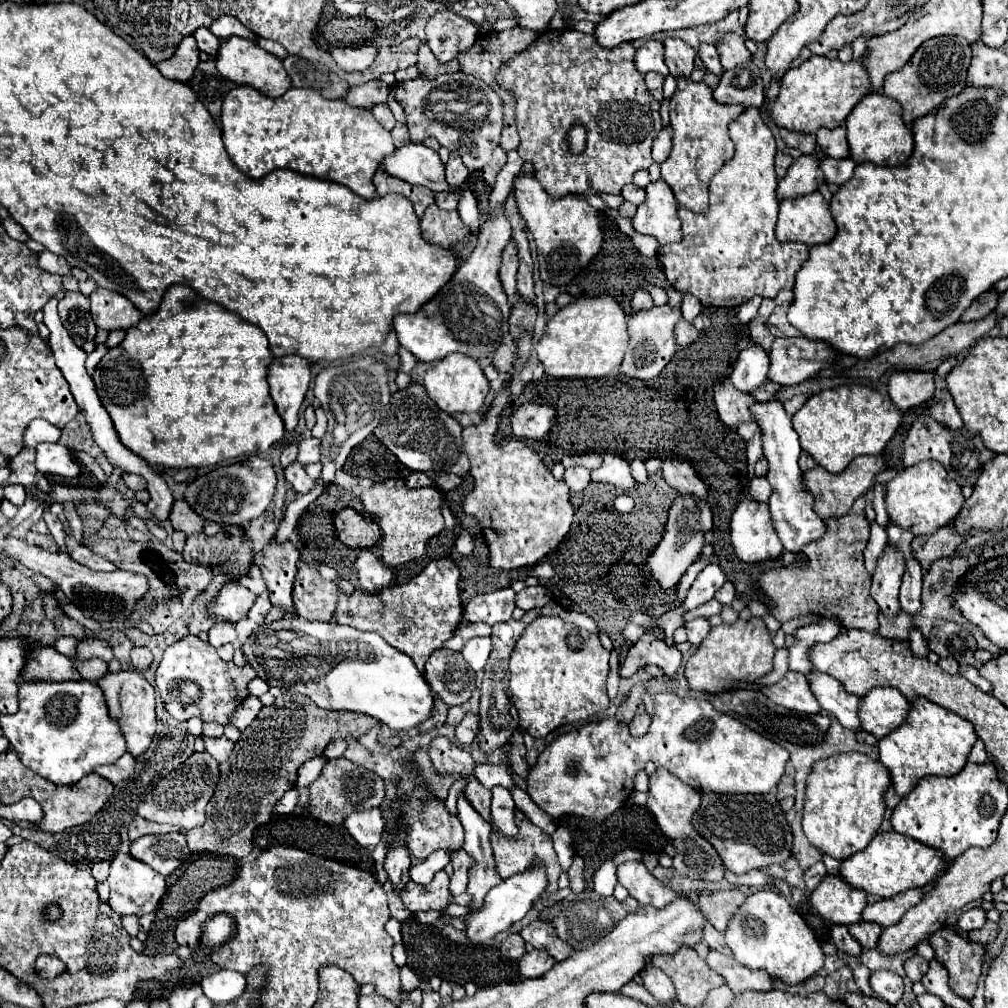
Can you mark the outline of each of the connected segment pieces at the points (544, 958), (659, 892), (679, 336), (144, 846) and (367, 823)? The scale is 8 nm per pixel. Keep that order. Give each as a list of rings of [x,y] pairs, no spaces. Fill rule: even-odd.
[[[534,949],[518,961],[518,971],[524,979],[534,979],[534,977],[542,977],[544,973],[548,973],[554,967],[554,963],[556,961],[548,953]]]
[[[624,861],[618,865],[618,881],[640,905],[664,907],[678,897],[678,893],[664,887],[642,861]]]
[[[680,321],[680,323],[674,327],[674,337],[676,337],[676,343],[678,343],[678,345],[690,345],[690,343],[698,337],[698,331],[692,327],[692,323]]]
[[[178,831],[166,835],[144,835],[130,845],[130,853],[162,875],[170,875],[190,855],[186,837]]]
[[[380,809],[350,813],[350,817],[346,817],[344,823],[346,823],[346,831],[366,849],[372,850],[382,841],[384,819]]]

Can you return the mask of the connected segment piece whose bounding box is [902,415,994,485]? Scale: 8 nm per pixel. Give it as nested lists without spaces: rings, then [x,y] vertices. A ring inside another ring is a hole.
[[[922,415],[916,419],[916,423],[912,425],[912,429],[908,431],[908,437],[904,441],[904,467],[910,467],[910,465],[916,465],[920,461],[926,461],[926,459],[934,459],[934,461],[940,461],[946,471],[950,473],[950,477],[958,483],[958,485],[966,485],[966,483],[976,483],[976,479],[980,477],[984,465],[986,465],[986,459],[992,459],[994,453],[990,453],[984,445],[982,445],[982,439],[978,437],[978,433],[970,433],[970,429],[962,427],[962,429],[948,429],[946,425],[934,421],[932,417],[928,415]]]

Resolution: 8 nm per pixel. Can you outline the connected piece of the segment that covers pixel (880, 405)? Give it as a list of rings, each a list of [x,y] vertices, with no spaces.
[[[842,385],[816,393],[792,417],[802,449],[830,473],[842,473],[854,457],[882,455],[901,429],[900,421],[902,413],[894,407],[890,397],[866,385]]]

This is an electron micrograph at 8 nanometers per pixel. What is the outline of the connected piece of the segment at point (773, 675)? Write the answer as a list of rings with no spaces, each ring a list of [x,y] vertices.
[[[779,648],[774,655],[773,670],[766,676],[756,680],[754,683],[762,687],[778,682],[788,671],[788,649]]]

